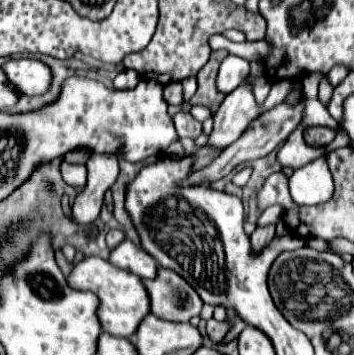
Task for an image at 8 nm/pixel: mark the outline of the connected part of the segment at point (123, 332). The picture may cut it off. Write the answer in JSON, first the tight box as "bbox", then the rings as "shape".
{"bbox":[66,256,150,338],"shape":[[[88,256],[86,260],[76,262],[66,280],[68,280],[70,288],[90,290],[98,296],[98,300],[100,300],[98,320],[100,320],[102,332],[108,332],[112,336],[132,338],[138,324],[142,322],[142,318],[150,312],[150,300],[148,300],[148,292],[146,292],[142,280],[136,274],[124,272],[124,270],[108,264],[108,260],[102,260],[98,256]]]}

